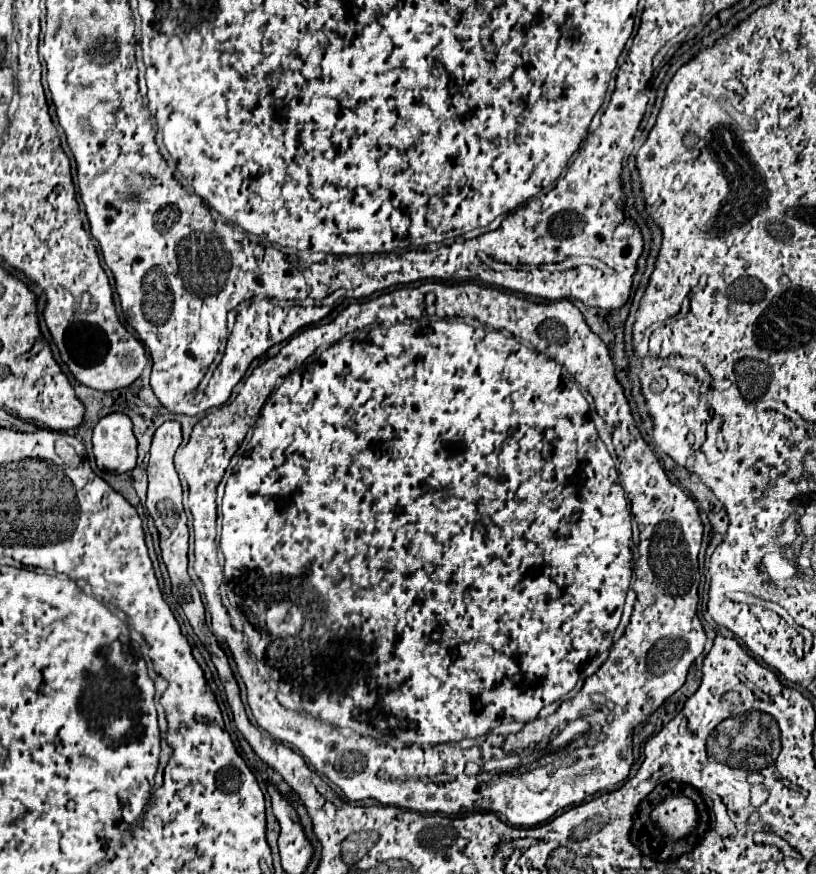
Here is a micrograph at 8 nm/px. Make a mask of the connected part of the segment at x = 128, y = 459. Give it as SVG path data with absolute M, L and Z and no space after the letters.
M124 413L102 417L94 427L92 443L100 471L126 473L136 467L138 441L132 433L132 421Z

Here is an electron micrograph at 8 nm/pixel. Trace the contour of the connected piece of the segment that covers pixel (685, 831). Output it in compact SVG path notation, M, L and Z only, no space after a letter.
M684 795L680 797L668 797L662 801L650 815L664 833L668 833L672 839L680 839L684 835L690 835L696 829L698 823L698 813L696 807L690 799Z

